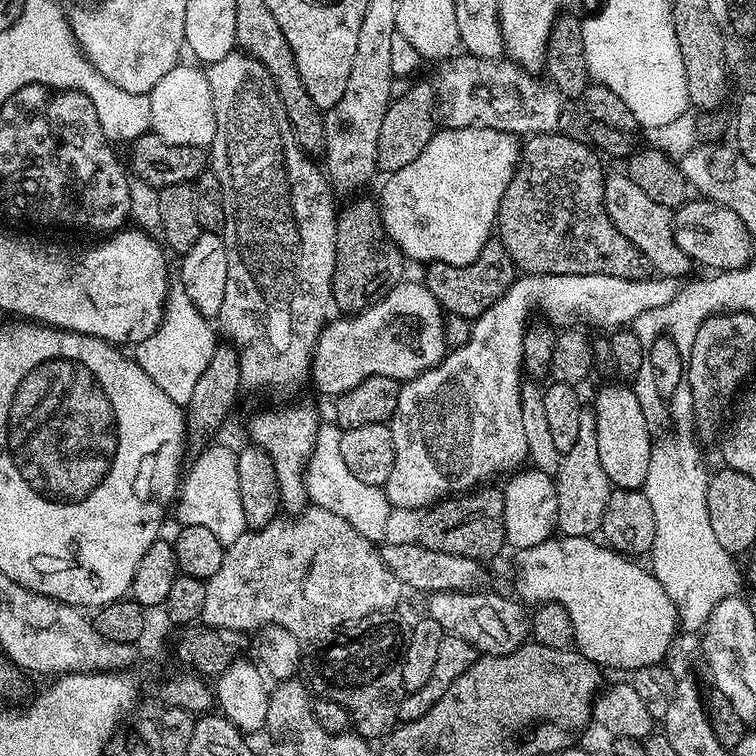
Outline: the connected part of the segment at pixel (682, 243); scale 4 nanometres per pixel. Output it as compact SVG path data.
M703 198L685 200L681 208L675 209L672 229L676 245L687 254L688 259L697 265L705 264L706 267L712 268L708 270L716 272L738 270L753 259L753 233L746 230L742 218L738 218L734 210L715 204L713 200Z

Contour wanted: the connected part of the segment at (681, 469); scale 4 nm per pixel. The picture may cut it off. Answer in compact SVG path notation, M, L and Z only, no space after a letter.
M688 396L675 397L672 404L674 426L677 429L674 436L666 440L657 439L651 448L649 469L646 470L646 482L643 491L654 513L654 542L648 553L649 569L658 578L659 584L666 591L667 597L674 602L677 621L681 631L698 634L703 631L710 611L728 597L737 595L743 585L744 576L735 562L737 560L730 552L724 550L711 529L710 512L706 505L706 490L708 489L709 471L706 470L701 450L696 447L695 416L692 412L692 399Z

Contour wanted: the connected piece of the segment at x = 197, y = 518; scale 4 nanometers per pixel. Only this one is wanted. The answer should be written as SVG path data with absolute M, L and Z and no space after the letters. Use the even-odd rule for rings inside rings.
M220 444L209 446L195 457L196 461L183 473L182 483L174 501L176 516L183 526L202 526L218 537L225 546L235 542L248 528L246 514L242 510L242 498L238 494L238 462L236 452Z

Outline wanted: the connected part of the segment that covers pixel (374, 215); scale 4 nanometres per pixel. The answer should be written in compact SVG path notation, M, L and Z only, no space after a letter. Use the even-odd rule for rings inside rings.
M352 198L348 205L341 207L336 214L336 265L334 266L334 278L332 279L332 302L333 305L339 311L344 314L355 314L363 312L365 308L370 304L376 304L382 297L394 287L394 285L401 283L405 279L406 273L404 273L404 264L406 265L406 257L403 252L400 251L398 245L396 245L391 238L388 237L388 231L385 230L384 224L380 221L380 206L375 199L372 200L356 200L360 198Z

